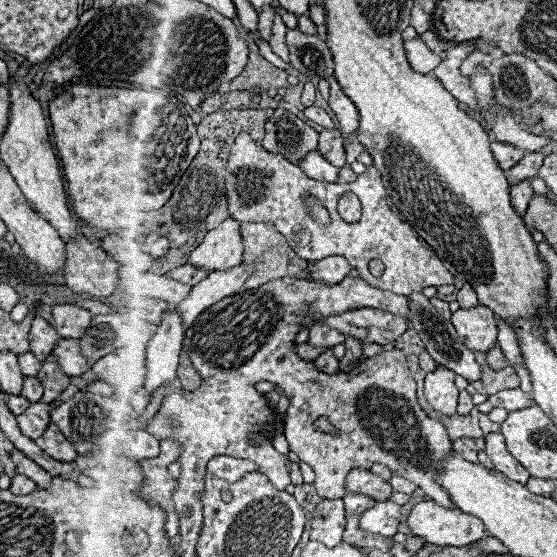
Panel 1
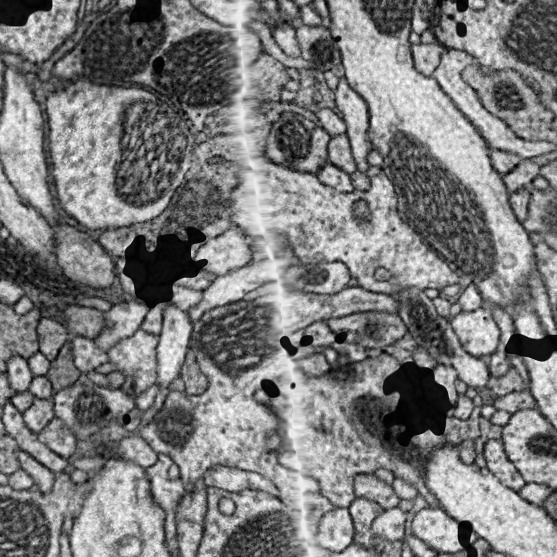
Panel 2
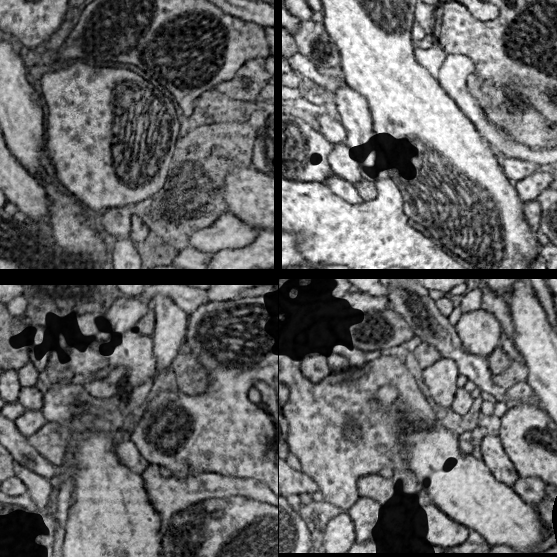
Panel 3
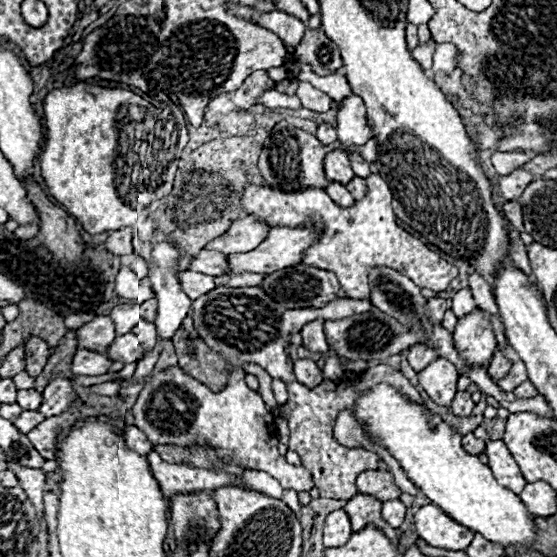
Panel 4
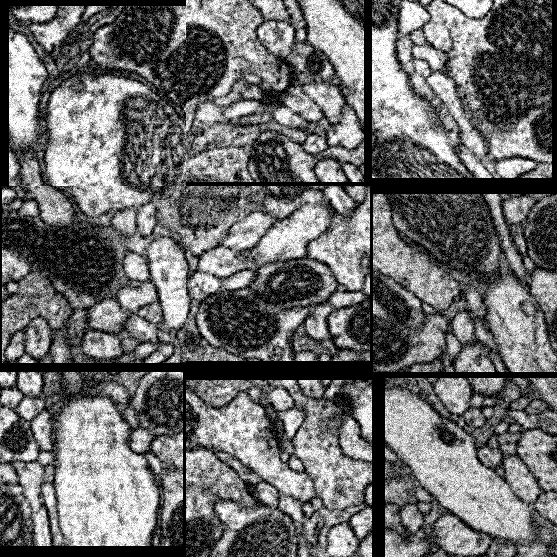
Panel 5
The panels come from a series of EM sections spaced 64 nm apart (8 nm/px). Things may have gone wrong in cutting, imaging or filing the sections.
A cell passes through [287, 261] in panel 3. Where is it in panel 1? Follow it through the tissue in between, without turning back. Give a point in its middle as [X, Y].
[213, 288]

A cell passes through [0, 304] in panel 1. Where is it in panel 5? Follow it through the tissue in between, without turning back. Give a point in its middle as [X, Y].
[8, 267]

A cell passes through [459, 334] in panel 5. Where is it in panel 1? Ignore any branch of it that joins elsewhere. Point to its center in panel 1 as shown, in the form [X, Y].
[466, 298]

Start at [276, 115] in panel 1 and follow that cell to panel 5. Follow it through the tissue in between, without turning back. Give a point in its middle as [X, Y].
[282, 169]

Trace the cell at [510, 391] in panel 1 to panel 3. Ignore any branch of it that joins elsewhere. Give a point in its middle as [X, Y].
[522, 390]

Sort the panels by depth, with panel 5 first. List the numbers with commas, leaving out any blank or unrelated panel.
5, 4, 3, 2, 1

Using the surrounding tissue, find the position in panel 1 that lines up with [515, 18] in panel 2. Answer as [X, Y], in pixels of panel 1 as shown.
[521, 7]

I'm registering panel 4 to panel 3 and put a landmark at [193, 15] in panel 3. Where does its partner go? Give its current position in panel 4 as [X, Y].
[203, 24]

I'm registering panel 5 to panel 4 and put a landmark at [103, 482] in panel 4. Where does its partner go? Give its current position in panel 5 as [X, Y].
[101, 467]

